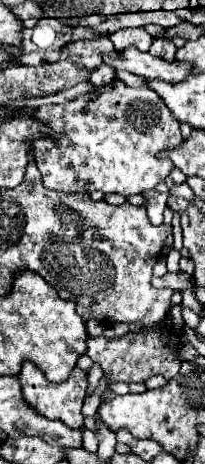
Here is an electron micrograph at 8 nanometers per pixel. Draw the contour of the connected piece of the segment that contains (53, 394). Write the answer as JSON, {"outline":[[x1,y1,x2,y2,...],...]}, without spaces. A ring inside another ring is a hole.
{"outline":[[24,361,22,373,18,375,18,379,20,379,20,385,22,385,24,401,26,401,38,415,42,415,42,417,46,417,46,419,58,419,58,421,66,423,66,425,72,427,72,429,82,429,82,427,84,427,82,403,84,403,86,387,88,387,88,381,86,381,86,373,84,373,84,371,80,371,80,369,76,367,74,373,72,373,64,383,50,383,36,365,32,365,30,361]]}

